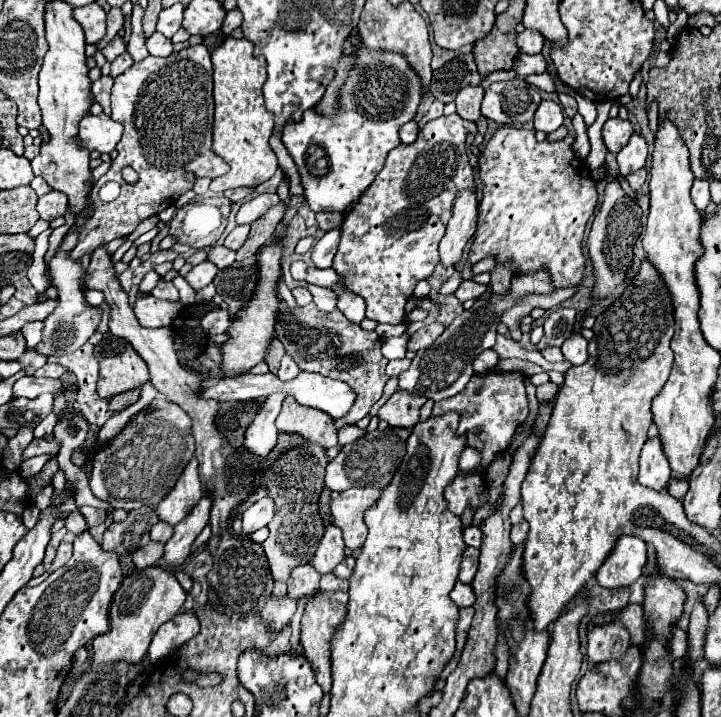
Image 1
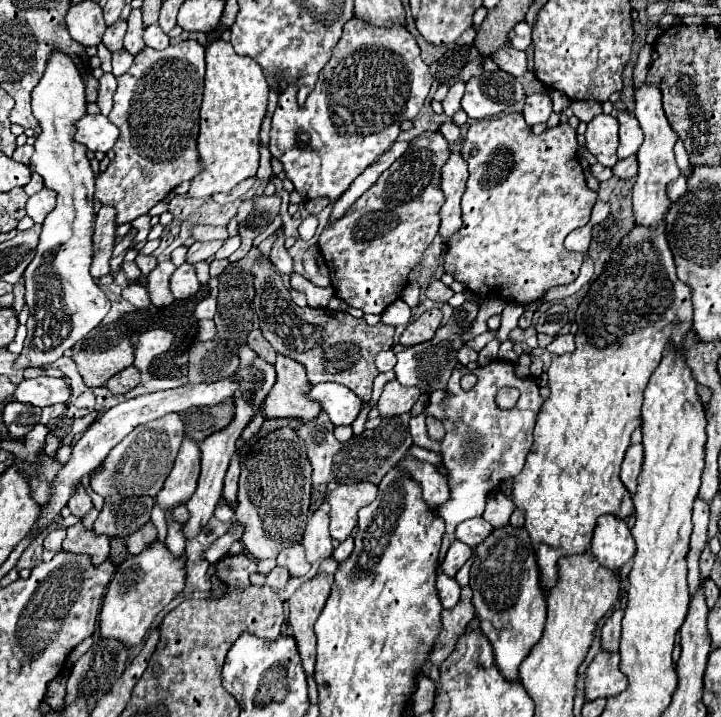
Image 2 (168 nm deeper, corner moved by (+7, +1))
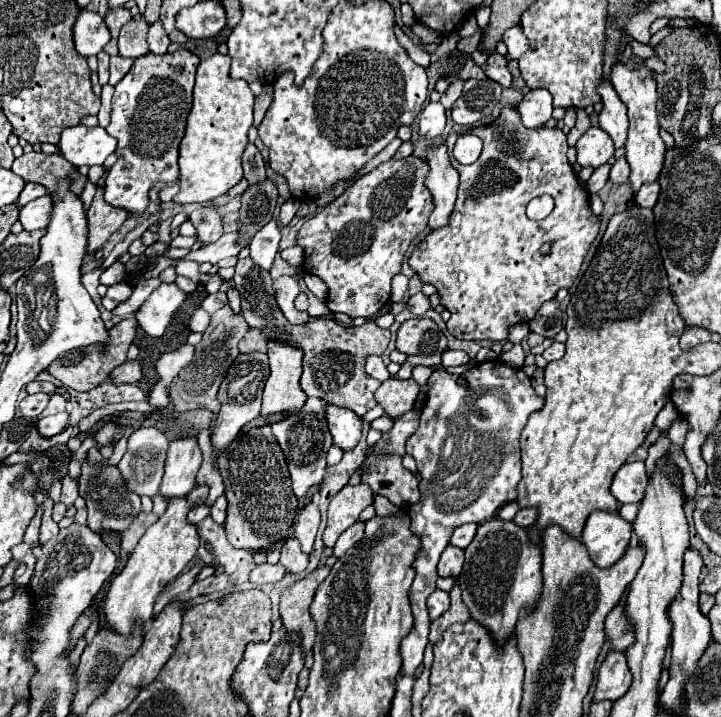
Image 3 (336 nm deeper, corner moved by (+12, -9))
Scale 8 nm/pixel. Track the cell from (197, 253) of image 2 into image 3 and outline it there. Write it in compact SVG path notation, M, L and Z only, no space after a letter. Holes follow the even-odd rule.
M200 206L196 208L188 220L196 226L198 230L198 238L204 242L204 244L210 244L210 242L216 242L222 234L224 234L224 222L222 218L218 216L216 208L214 206Z

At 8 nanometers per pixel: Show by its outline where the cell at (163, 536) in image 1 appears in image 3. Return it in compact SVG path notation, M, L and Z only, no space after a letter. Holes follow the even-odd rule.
M198 504L196 508L190 510L190 514L188 514L188 522L198 524L198 522L204 520L208 514L210 514L210 506L208 506L208 504Z

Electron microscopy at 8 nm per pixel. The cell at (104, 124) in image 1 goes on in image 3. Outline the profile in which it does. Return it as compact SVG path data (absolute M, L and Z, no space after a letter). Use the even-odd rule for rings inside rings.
M82 124L62 132L58 144L62 156L74 166L104 164L104 160L116 150L116 138L108 136L104 128L86 128Z

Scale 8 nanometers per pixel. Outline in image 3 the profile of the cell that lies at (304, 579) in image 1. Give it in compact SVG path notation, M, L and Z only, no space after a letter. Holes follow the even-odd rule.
M288 538L282 544L282 556L280 556L280 564L286 566L288 572L298 574L308 566L308 554L302 552L300 542L296 538Z

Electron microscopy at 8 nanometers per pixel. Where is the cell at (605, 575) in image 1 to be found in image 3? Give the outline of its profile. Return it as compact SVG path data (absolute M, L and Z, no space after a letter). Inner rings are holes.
M592 512L582 530L582 542L586 544L590 558L600 566L612 566L628 548L632 534L630 522L618 512Z

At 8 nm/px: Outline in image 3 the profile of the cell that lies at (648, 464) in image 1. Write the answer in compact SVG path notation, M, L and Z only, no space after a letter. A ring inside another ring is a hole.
M632 462L632 464L624 464L616 472L610 492L620 504L632 504L644 498L646 484L648 484L648 476L644 470L644 462Z

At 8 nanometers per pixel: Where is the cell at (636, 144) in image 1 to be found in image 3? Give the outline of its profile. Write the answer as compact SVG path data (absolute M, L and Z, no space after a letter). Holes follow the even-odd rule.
M604 78L596 92L602 98L602 112L598 114L598 124L600 128L612 138L614 146L620 148L626 142L626 134L628 134L628 116L626 116L626 106L624 102L618 98L616 90L612 88L612 84Z

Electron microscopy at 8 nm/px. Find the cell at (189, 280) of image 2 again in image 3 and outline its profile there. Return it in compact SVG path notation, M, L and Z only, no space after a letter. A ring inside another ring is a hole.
M160 284L136 312L140 328L148 336L162 336L184 298L186 292L182 292L176 284Z

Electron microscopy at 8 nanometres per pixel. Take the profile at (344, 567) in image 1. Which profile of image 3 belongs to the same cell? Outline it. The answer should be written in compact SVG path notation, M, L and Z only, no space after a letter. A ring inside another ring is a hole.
M356 522L354 526L350 526L338 540L336 540L336 546L334 546L334 556L344 556L344 552L348 548L352 548L360 538L364 536L364 522Z

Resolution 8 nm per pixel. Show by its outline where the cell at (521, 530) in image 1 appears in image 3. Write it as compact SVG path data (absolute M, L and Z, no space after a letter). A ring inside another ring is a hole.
M522 508L522 510L516 514L514 522L516 522L518 526L528 528L528 526L532 526L532 524L536 522L536 518L538 518L538 510L536 510L536 508Z

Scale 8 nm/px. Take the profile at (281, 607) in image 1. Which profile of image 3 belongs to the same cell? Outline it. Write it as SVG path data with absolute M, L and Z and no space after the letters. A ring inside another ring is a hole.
M258 564L250 572L250 582L252 584L266 584L266 582L280 582L282 576L286 574L286 568L282 564Z

